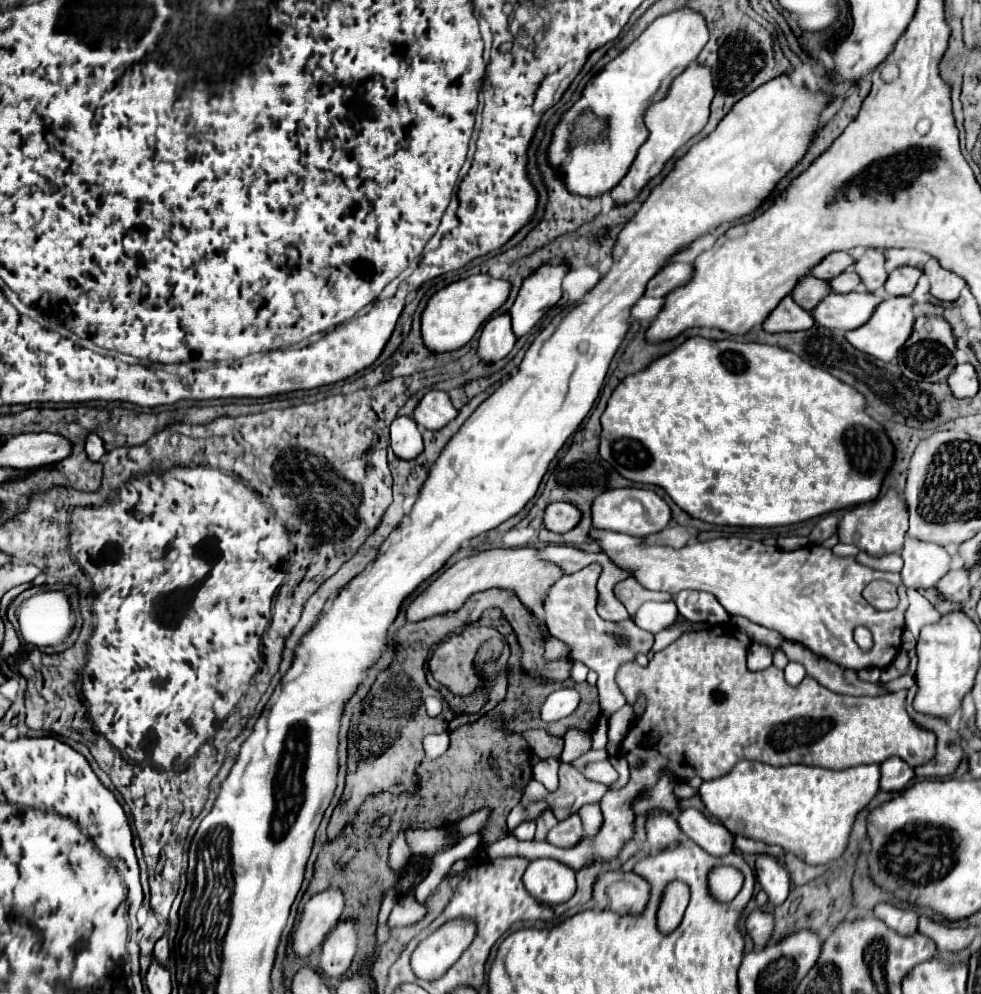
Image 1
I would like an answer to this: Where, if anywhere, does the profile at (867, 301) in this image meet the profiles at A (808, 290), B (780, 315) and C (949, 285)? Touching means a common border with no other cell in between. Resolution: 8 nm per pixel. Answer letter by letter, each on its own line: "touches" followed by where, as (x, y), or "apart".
A: touches (819, 301)
B: touches (812, 317)
C: apart

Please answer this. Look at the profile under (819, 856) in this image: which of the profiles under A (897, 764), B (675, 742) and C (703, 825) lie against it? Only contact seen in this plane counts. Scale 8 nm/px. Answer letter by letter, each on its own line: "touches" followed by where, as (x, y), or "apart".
A: touches (879, 776)
B: touches (789, 765)
C: touches (720, 823)

